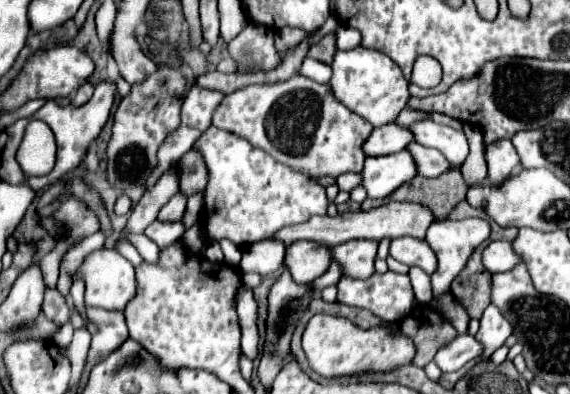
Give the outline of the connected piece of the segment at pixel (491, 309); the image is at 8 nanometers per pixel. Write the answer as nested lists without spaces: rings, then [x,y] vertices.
[[[488,306],[480,318],[480,328],[476,332],[476,340],[482,344],[482,354],[480,358],[488,358],[496,348],[504,344],[504,340],[512,334],[510,322],[500,314],[496,306]]]

